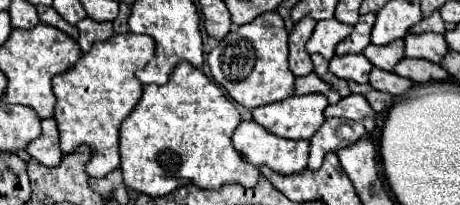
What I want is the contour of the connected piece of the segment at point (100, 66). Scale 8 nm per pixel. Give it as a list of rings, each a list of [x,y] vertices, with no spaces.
[[[118,33],[112,39],[94,43],[72,69],[52,79],[56,109],[54,119],[60,131],[62,153],[72,153],[78,145],[86,143],[92,151],[92,159],[86,165],[90,177],[104,177],[120,165],[118,131],[122,119],[126,119],[142,97],[142,83],[136,79],[136,65],[146,65],[154,57],[154,39],[136,33]]]

